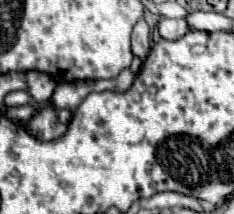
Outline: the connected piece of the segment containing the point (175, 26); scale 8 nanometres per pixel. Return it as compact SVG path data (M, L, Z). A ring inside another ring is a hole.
M160 19L160 23L158 23L158 29L160 29L160 35L164 37L164 39L180 39L182 35L186 35L186 31L188 31L188 23L186 23L186 19Z

